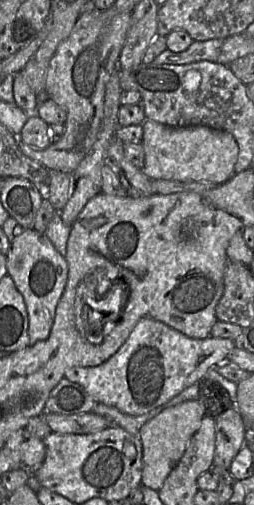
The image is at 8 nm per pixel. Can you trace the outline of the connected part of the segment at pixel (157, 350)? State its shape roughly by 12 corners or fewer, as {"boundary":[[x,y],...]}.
{"boundary":[[144,317],[64,377],[137,416],[204,381],[237,343]]}

